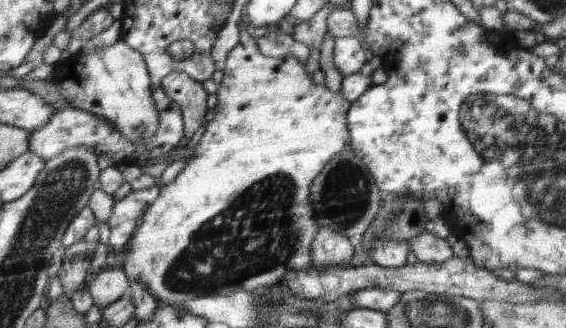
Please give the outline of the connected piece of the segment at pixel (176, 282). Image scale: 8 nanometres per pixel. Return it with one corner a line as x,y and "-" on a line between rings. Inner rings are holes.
242,31
239,43
230,49
225,62
223,79
217,85
218,101
215,106
217,114
213,121
206,123
204,136
195,148
195,158
184,166
174,181
160,187
158,197
144,211
141,217
142,224
134,232
130,244
126,246
130,253
121,267
127,275
127,280
129,283
142,282
158,299
160,305
181,305
190,299
208,295
232,295
238,291
261,290
263,287
271,287
293,269
304,271
313,266
310,248
313,237
320,227
317,224
315,209
309,202
310,185
333,157
345,149
351,149
347,113
352,103
342,94
330,91
325,84
316,83
307,74
305,67
296,56
264,55
260,53
255,38
246,31

